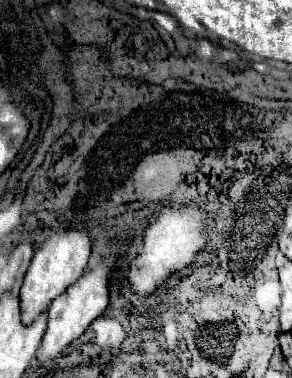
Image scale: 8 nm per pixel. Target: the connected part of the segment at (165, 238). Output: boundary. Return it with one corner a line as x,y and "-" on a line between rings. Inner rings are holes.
192,204
182,208
160,210
156,222
152,222
144,234
144,246
140,254
136,256
134,262
130,262
130,270
126,272
126,278
130,280
134,292
142,296
152,294
168,278
168,274
192,264
196,260
196,252
200,252
206,242
202,230
204,230
202,212

